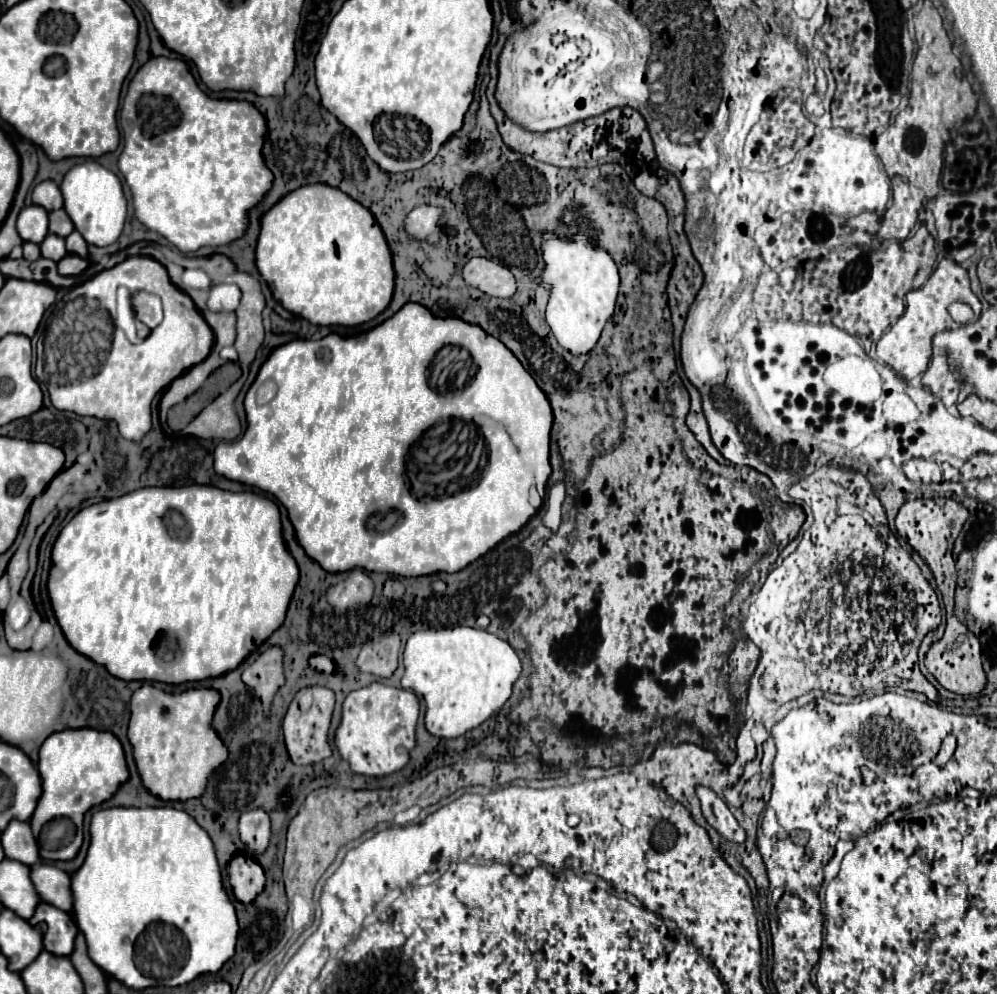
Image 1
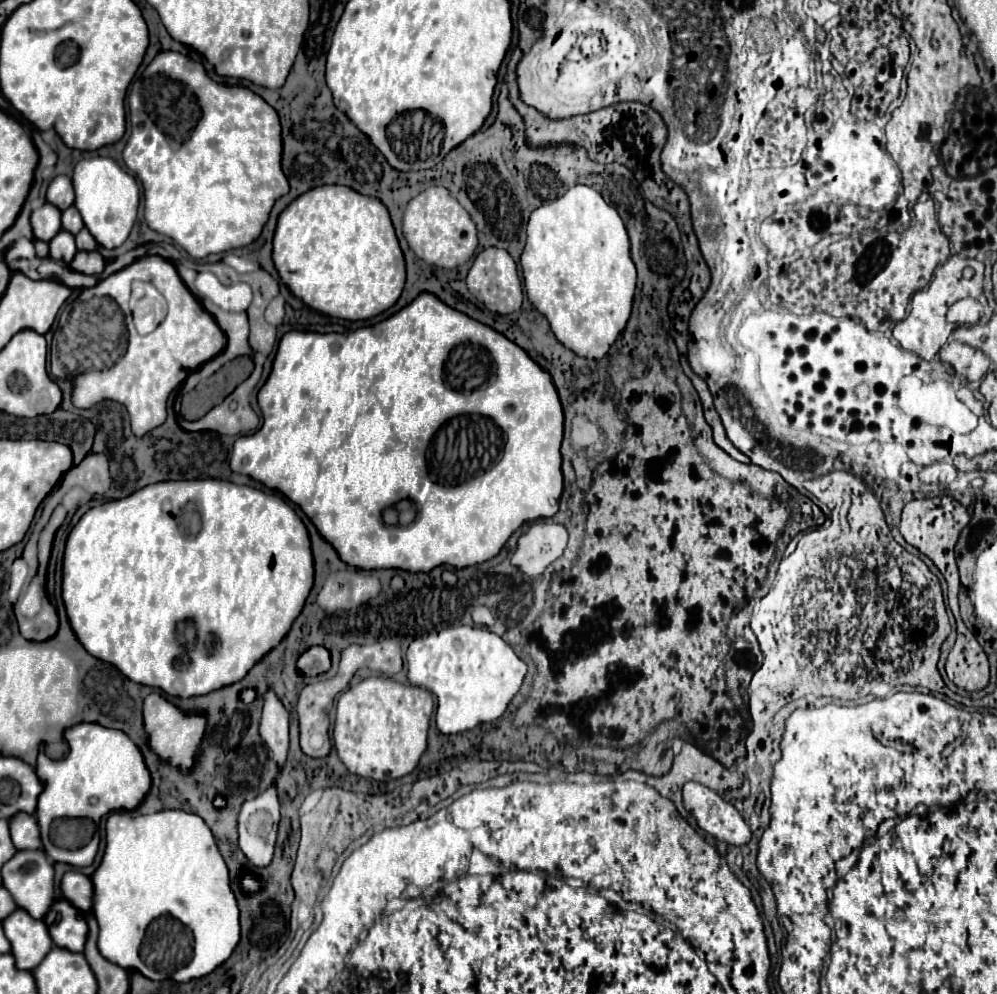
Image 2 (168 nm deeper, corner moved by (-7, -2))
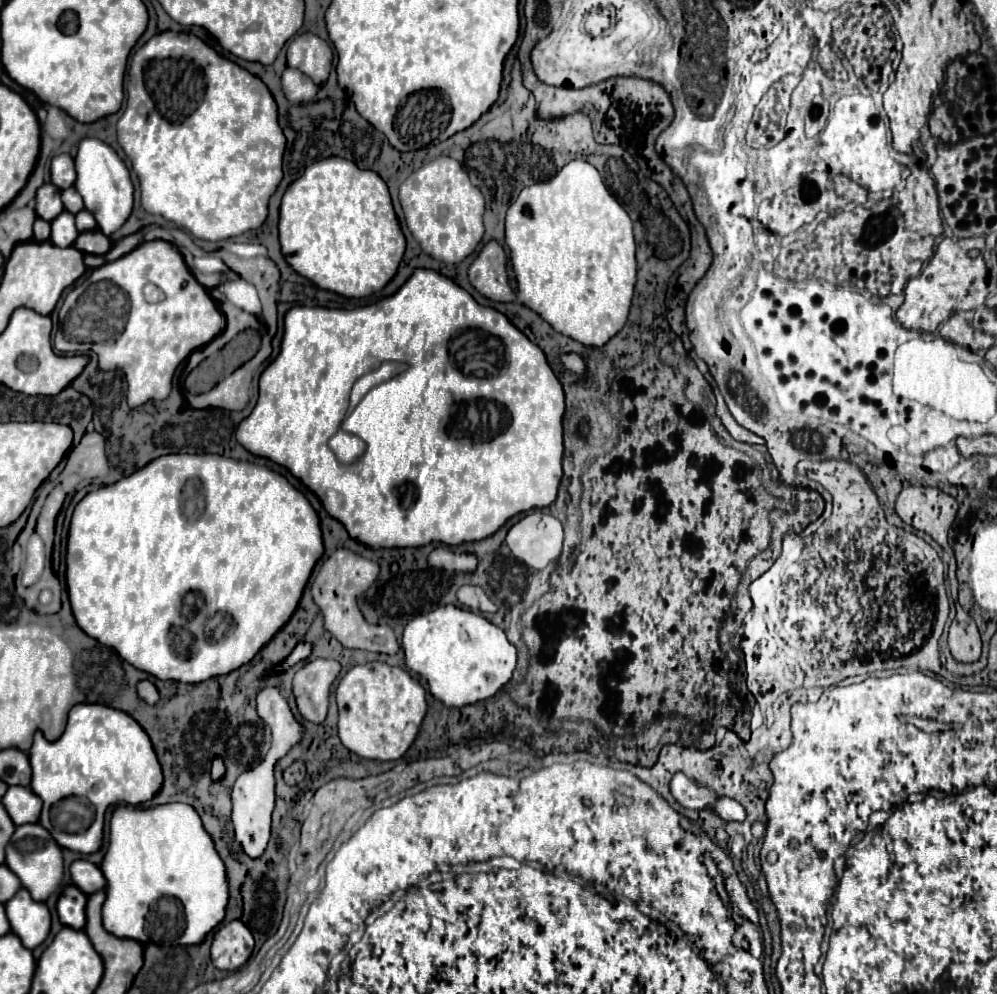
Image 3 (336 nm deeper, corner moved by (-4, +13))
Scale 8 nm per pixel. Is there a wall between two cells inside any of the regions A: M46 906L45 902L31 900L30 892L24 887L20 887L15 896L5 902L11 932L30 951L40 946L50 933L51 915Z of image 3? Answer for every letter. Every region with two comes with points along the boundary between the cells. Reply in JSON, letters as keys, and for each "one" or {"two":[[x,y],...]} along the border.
{"A":"one"}

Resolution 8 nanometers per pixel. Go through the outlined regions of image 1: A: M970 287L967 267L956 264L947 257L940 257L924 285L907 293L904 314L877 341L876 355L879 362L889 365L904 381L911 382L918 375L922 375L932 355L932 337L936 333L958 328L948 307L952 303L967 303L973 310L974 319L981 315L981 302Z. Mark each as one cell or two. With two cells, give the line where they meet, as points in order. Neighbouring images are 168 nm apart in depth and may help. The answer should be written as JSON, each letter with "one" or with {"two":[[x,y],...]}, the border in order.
{"A":"one"}

